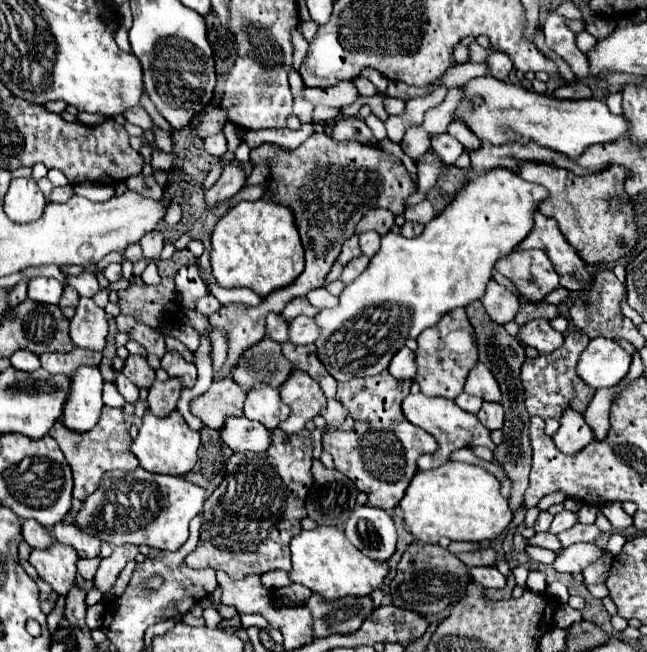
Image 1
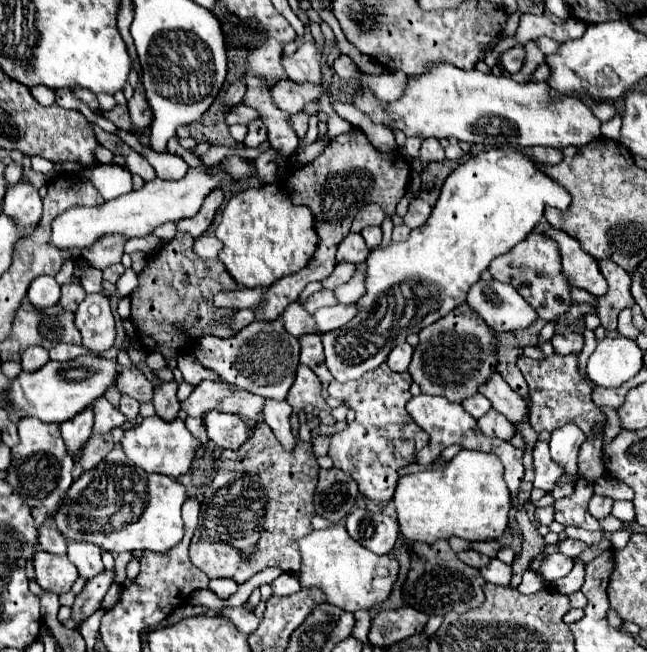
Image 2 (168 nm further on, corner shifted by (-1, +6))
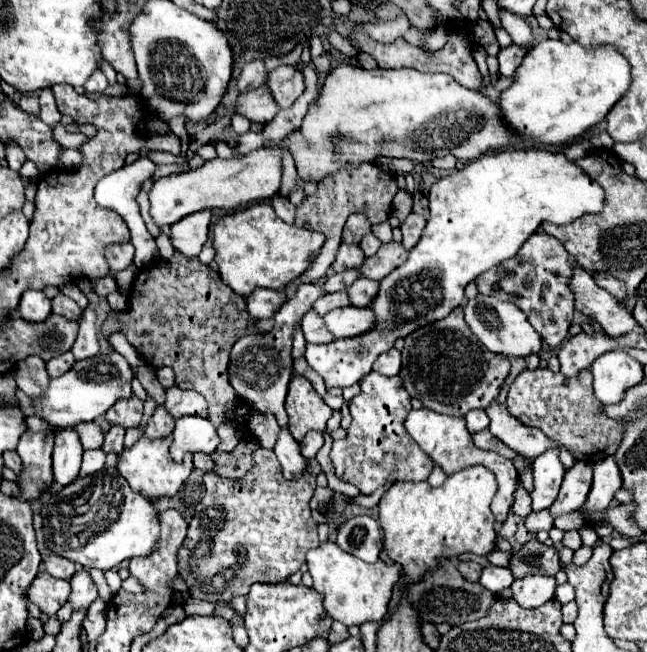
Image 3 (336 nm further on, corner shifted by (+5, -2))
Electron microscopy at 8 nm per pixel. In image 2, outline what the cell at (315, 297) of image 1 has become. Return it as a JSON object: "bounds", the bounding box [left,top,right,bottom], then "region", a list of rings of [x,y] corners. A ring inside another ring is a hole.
{"bounds":[334,263,366,305],"region":[[[364,263],[358,265],[356,275],[344,285],[340,285],[338,289],[334,289],[334,293],[338,297],[338,303],[344,303],[344,305],[356,303],[366,293],[366,265]]]}

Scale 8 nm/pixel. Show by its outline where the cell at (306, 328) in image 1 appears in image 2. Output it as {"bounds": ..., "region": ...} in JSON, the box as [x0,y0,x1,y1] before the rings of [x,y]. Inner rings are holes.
{"bounds":[314,305,358,333],"region":[[[334,305],[334,307],[322,307],[318,309],[318,313],[314,313],[314,319],[318,323],[318,329],[322,333],[326,331],[334,331],[340,329],[342,325],[346,325],[350,319],[354,319],[358,313],[358,307],[352,305]]]}

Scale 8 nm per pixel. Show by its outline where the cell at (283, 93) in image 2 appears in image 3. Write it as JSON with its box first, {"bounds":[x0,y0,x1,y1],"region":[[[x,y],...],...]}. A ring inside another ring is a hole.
{"bounds":[234,85,278,123],"region":[[[262,85],[250,93],[242,93],[236,101],[234,111],[248,117],[250,121],[270,123],[278,113],[278,105],[274,103],[274,97],[268,91],[268,87]]]}

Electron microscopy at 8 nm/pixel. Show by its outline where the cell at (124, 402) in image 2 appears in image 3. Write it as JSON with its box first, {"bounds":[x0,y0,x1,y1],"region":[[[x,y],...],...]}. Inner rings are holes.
{"bounds":[104,425,126,453],"region":[[[112,425],[110,427],[110,431],[106,433],[106,439],[104,439],[104,451],[108,453],[108,451],[116,451],[116,453],[120,453],[122,449],[124,449],[124,433],[126,433],[126,429],[122,427],[122,425]]]}

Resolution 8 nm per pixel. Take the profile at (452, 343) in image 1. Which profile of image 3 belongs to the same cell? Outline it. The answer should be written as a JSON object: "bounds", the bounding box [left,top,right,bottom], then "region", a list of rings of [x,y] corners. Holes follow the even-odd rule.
{"bounds":[400,307,510,415],"region":[[[458,307],[450,317],[408,335],[402,351],[400,379],[410,397],[420,399],[426,409],[442,415],[464,415],[472,409],[486,409],[498,397],[508,371],[510,363],[506,357],[488,353],[488,349],[472,337],[462,307]]]}

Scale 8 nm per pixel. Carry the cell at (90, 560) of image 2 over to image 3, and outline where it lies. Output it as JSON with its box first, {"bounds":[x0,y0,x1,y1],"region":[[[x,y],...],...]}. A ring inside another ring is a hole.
{"bounds":[68,569,98,609],"region":[[[80,569],[72,575],[70,579],[72,585],[72,593],[68,597],[68,603],[74,609],[82,609],[82,607],[90,607],[90,603],[98,597],[98,587],[90,577],[88,569]]]}

